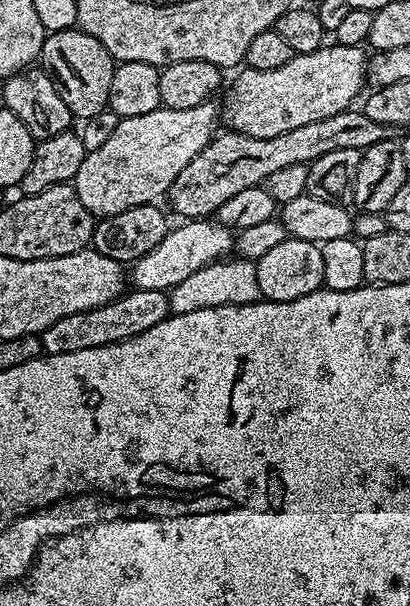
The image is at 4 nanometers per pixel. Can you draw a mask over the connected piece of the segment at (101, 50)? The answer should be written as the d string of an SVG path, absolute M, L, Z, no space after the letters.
M78 27L47 33L43 38L41 65L50 75L61 99L65 99L72 118L86 119L108 108L117 62L101 42L93 39L93 35Z

